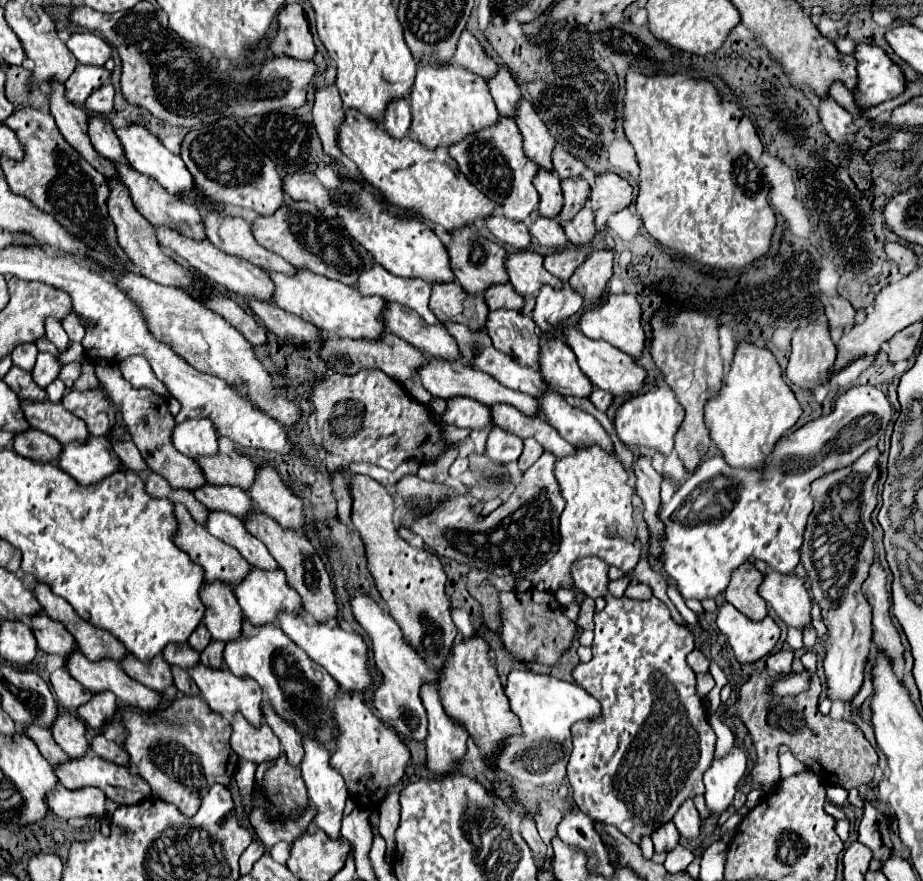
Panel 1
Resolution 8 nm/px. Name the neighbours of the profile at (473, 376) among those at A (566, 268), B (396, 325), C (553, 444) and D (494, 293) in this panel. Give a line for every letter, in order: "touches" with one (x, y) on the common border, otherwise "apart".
A: apart
B: touches (443, 358)
C: touches (515, 407)
D: apart

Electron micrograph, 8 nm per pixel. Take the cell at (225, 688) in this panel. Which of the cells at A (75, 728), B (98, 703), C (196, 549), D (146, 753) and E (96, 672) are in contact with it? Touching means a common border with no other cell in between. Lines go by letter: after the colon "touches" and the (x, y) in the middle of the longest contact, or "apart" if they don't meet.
A: apart
B: apart
C: apart
D: touches (212, 709)
E: apart

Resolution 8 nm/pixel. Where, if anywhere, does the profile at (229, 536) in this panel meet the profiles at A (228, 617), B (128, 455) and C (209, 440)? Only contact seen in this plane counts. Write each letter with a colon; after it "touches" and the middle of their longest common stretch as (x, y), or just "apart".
A: apart
B: apart
C: apart

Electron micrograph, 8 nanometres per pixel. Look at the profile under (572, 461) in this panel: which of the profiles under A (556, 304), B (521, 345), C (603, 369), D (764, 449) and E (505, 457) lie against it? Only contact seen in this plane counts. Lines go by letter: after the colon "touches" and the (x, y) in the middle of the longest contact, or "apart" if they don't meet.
A: apart
B: apart
C: apart
D: apart
E: apart

